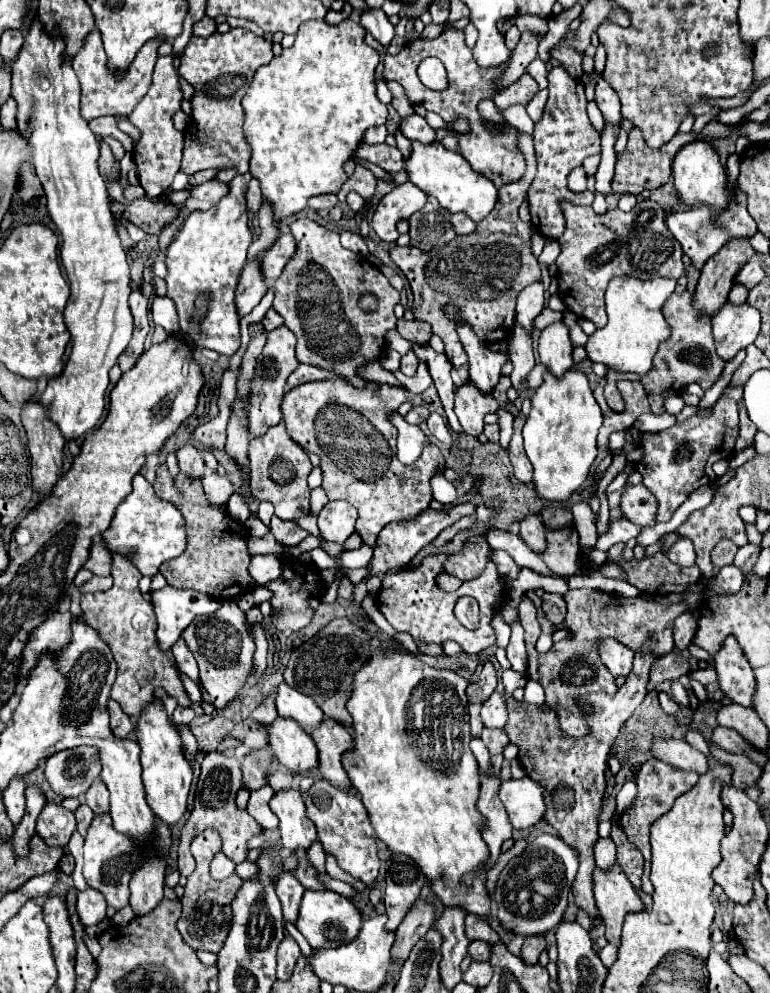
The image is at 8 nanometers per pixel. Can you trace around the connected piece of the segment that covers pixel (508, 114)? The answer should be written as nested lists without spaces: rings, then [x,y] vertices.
[[[513,104],[513,106],[509,106],[509,108],[505,108],[505,110],[499,110],[499,112],[501,112],[501,116],[505,118],[507,124],[511,124],[511,126],[519,128],[521,132],[527,132],[527,134],[533,132],[533,120],[527,116],[525,106]]]

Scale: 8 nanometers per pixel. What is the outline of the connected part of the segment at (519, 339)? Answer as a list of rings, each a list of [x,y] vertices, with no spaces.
[[[515,324],[509,338],[509,358],[513,362],[511,384],[517,392],[521,392],[531,368],[535,366],[535,358],[531,350],[531,338],[523,336],[523,328],[519,328],[519,324]]]

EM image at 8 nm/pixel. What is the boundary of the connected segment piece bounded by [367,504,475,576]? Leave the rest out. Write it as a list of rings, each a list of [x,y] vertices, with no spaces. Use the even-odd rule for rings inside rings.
[[[463,504],[463,506],[447,506],[445,510],[433,510],[427,508],[427,512],[421,512],[419,516],[415,516],[415,520],[405,520],[405,522],[395,522],[395,524],[387,524],[387,528],[383,528],[383,532],[379,534],[379,544],[375,548],[375,554],[371,558],[371,562],[367,564],[369,574],[379,576],[379,574],[387,574],[391,570],[403,568],[407,566],[413,556],[427,546],[429,542],[433,542],[437,538],[437,534],[441,530],[445,530],[447,526],[451,526],[453,522],[457,522],[461,516],[473,514],[475,506],[473,504]]]

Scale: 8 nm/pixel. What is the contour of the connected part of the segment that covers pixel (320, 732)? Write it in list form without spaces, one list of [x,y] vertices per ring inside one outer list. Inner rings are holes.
[[[323,720],[323,724],[319,724],[311,736],[319,748],[321,776],[335,784],[339,790],[349,790],[351,782],[343,772],[341,756],[355,746],[351,732],[347,728],[341,728],[341,724],[335,724],[335,720]]]

